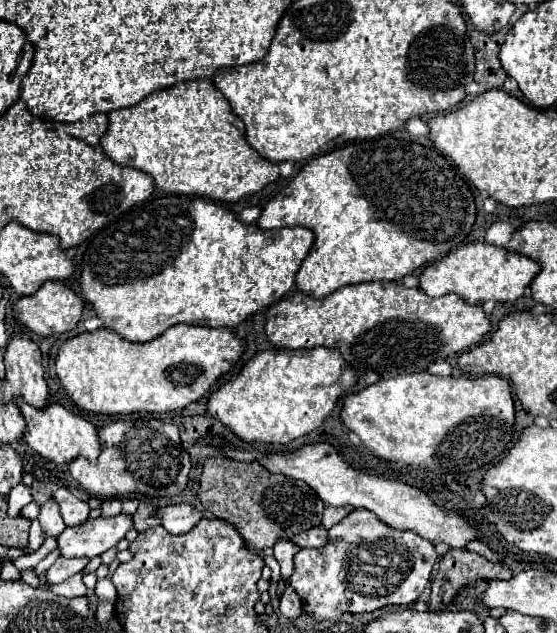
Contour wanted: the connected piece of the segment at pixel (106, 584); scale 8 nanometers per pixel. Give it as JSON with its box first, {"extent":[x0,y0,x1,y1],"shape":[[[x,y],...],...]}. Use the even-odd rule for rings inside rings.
{"extent":[95,577,117,601],"shape":[[[109,577],[98,579],[95,586],[95,594],[102,599],[115,601],[117,598],[116,588]]]}

